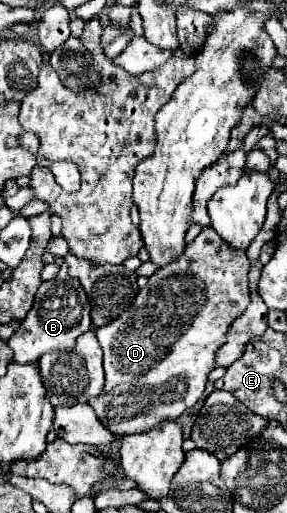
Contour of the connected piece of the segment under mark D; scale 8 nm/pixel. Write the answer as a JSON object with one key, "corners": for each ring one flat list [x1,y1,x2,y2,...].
{"corners":[[204,227,176,261,158,269,148,279,148,285,138,291,138,297,126,313,96,329,96,337,104,351,106,383,104,393,92,397,88,405,96,411,106,429,114,435,144,433,162,421,174,421,200,399,208,373,214,369,214,353,226,341,224,333,250,305,248,271,250,263,246,251,232,251,212,227]]}

